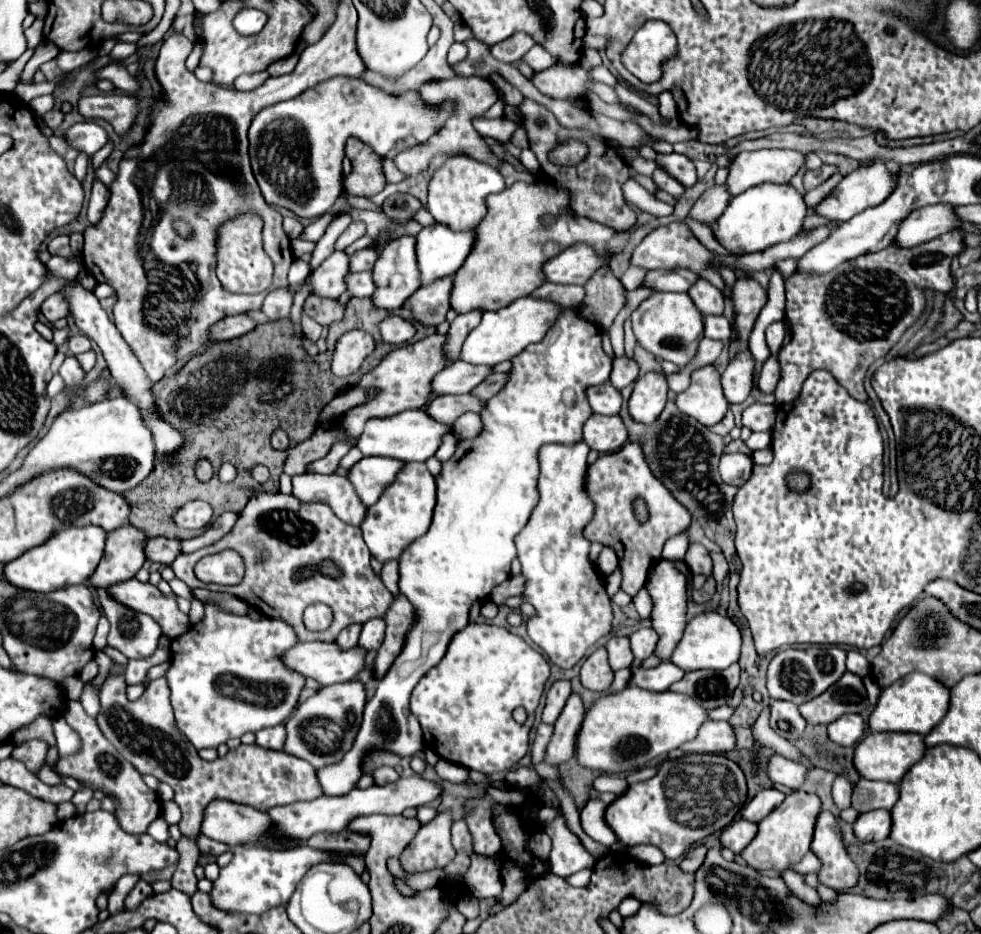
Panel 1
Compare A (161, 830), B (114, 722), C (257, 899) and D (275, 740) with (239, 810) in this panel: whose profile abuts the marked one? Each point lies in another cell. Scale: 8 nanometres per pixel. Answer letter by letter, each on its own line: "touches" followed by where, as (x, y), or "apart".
A: apart
B: touches (231, 801)
C: touches (264, 846)
D: apart

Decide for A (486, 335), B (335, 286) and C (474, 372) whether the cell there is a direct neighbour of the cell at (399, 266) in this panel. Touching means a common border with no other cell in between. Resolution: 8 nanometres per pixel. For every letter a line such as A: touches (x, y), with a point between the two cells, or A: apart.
A: apart
B: apart
C: apart

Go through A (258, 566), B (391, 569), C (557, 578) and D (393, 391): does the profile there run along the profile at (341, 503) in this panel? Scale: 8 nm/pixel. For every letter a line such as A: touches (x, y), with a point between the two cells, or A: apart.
A: touches (329, 507)
B: apart
C: apart
D: touches (319, 472)

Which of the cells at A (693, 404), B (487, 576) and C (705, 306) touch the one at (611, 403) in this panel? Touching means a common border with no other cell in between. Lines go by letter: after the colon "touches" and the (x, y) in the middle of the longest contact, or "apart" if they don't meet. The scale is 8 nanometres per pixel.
A: apart
B: touches (586, 394)
C: apart

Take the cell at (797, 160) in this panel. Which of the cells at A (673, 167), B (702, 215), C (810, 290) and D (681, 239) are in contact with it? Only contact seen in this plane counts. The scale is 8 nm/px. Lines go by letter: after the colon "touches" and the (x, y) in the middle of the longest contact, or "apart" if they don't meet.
A: apart
B: touches (727, 191)
C: apart
D: apart

